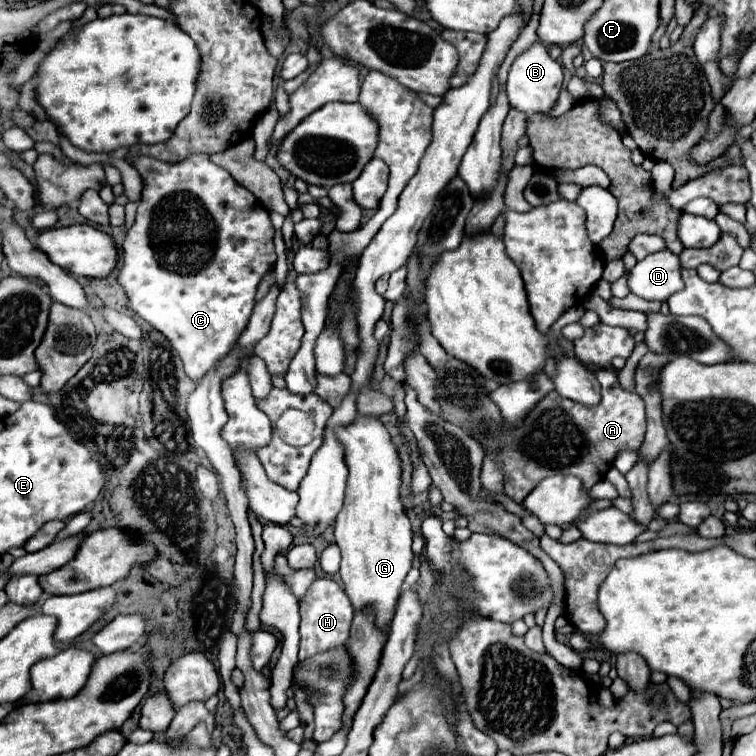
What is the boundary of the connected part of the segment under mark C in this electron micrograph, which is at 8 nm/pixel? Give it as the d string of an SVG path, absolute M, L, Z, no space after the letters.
M192 153L190 157L186 157L178 163L164 163L164 161L140 155L140 157L132 159L132 165L138 169L140 177L144 179L144 191L142 191L142 199L138 205L136 223L126 233L126 239L122 245L122 265L118 269L118 283L124 287L124 291L130 299L132 311L136 315L140 315L144 321L148 321L156 331L160 331L170 341L170 345L176 349L176 353L186 369L186 375L194 383L198 383L210 369L214 369L214 361L218 361L218 357L222 357L222 353L226 353L226 349L230 349L230 345L234 345L234 341L238 341L238 333L242 333L242 329L246 329L246 321L250 321L258 283L262 281L266 271L270 271L276 263L274 227L272 227L270 215L262 207L262 203L246 187L238 185L226 169L214 165L206 153Z

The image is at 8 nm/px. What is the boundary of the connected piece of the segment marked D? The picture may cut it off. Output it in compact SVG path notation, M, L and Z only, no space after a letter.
M662 249L638 261L630 269L628 287L634 295L648 301L666 301L670 295L682 289L680 257Z

